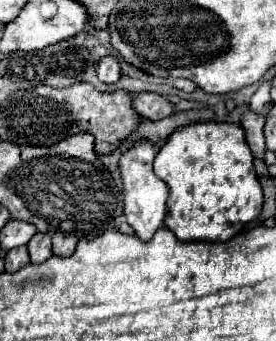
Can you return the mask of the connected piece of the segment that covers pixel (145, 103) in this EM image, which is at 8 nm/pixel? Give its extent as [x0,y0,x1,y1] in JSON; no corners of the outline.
[133,94,175,120]

